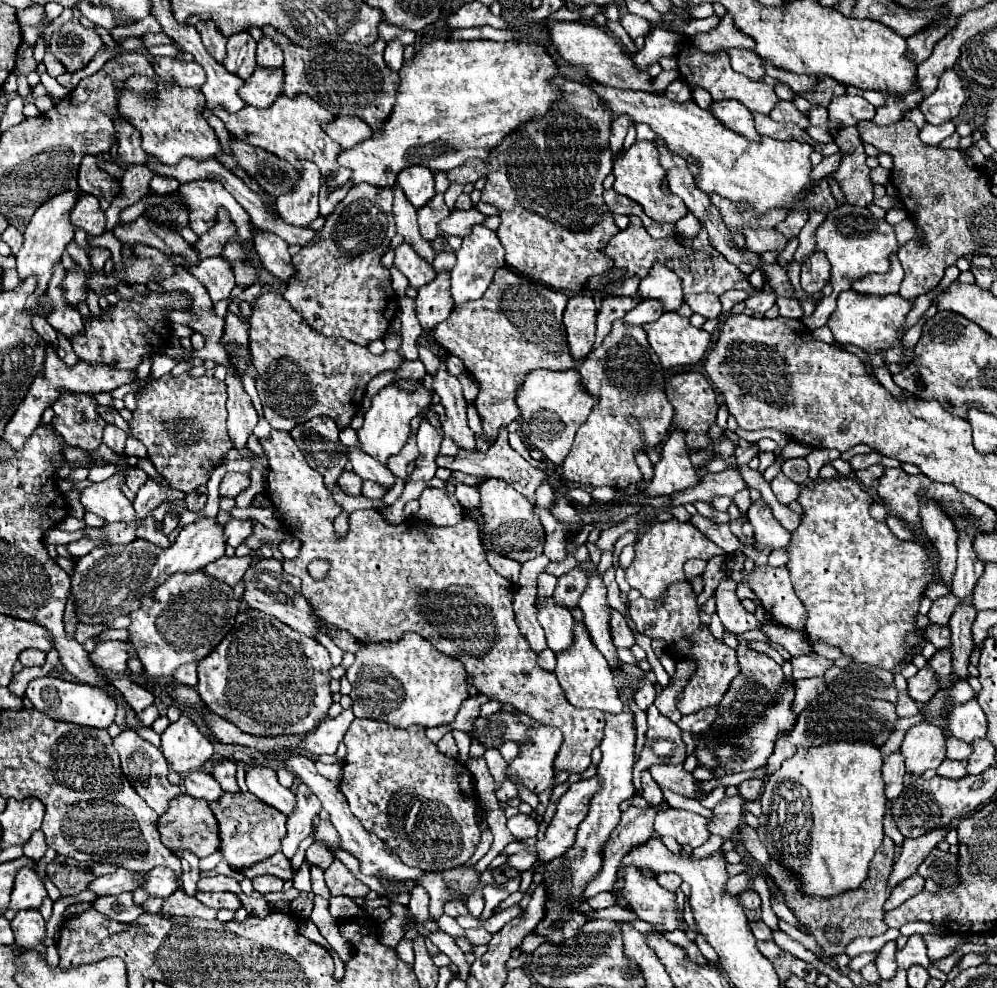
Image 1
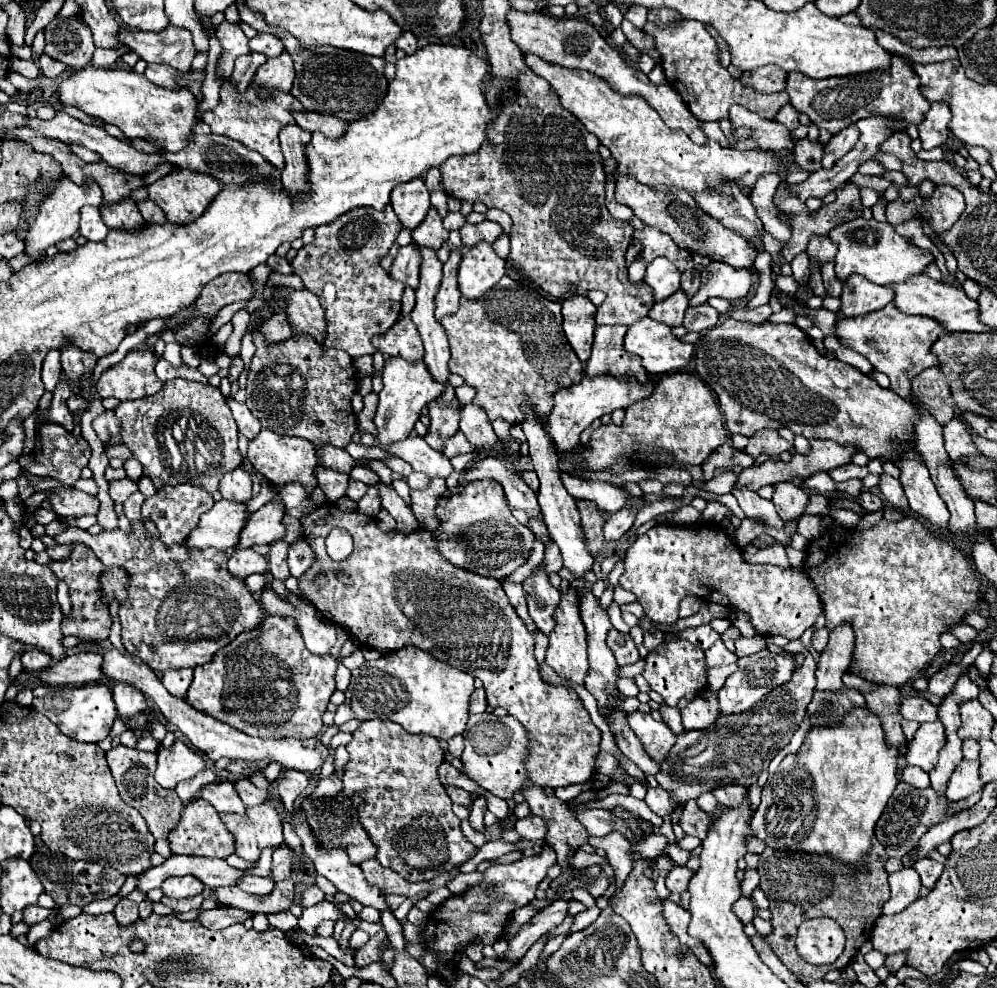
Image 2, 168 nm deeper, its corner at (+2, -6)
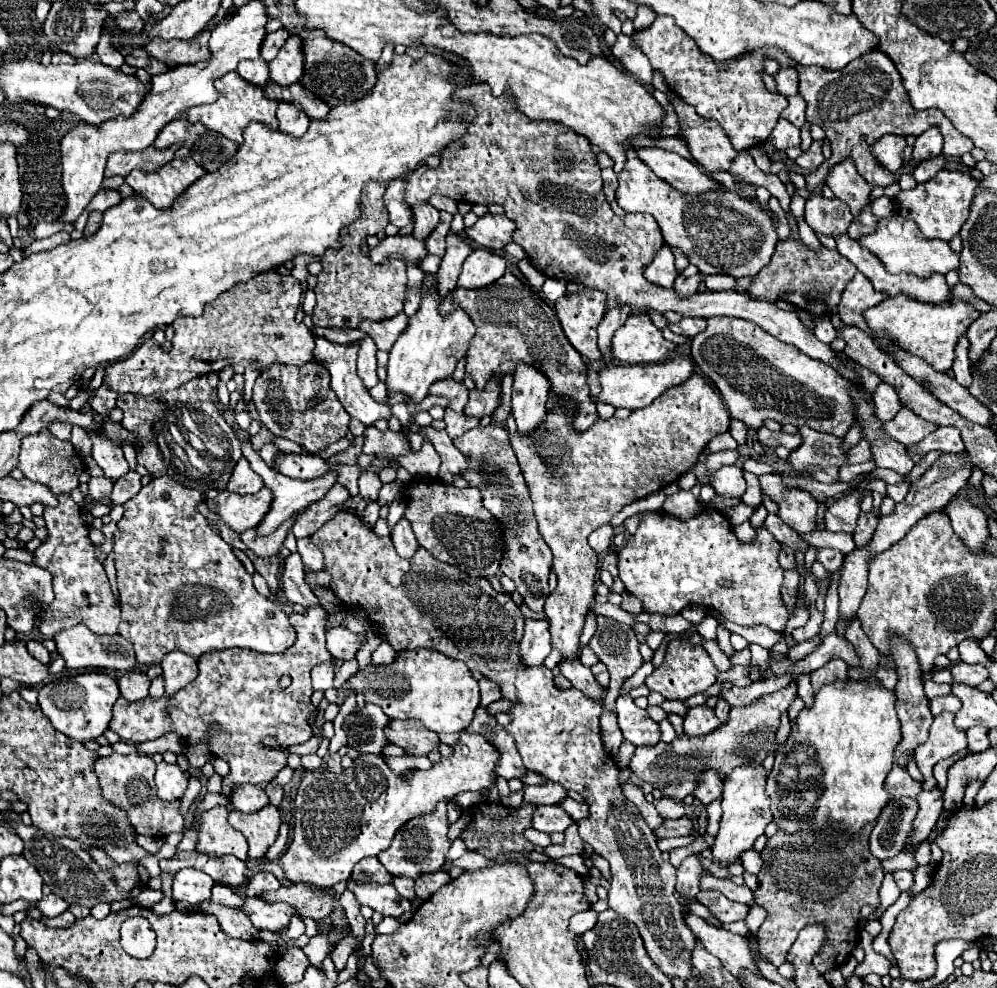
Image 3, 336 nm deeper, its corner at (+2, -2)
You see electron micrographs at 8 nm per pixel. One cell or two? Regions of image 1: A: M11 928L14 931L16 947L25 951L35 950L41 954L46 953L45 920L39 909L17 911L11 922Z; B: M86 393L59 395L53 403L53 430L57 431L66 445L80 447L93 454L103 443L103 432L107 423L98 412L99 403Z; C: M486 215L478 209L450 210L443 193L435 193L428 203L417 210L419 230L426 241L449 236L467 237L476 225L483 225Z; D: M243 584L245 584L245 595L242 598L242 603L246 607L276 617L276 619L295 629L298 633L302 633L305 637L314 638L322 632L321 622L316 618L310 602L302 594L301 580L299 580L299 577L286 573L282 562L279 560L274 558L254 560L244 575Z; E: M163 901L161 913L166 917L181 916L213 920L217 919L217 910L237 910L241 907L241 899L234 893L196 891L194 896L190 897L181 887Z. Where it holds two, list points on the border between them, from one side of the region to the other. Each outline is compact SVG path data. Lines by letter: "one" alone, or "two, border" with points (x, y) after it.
A: one
B: one
C: two, border (452, 210), (438, 225), (441, 237)
D: one
E: two, border (193, 896), (208, 906), (217, 909)

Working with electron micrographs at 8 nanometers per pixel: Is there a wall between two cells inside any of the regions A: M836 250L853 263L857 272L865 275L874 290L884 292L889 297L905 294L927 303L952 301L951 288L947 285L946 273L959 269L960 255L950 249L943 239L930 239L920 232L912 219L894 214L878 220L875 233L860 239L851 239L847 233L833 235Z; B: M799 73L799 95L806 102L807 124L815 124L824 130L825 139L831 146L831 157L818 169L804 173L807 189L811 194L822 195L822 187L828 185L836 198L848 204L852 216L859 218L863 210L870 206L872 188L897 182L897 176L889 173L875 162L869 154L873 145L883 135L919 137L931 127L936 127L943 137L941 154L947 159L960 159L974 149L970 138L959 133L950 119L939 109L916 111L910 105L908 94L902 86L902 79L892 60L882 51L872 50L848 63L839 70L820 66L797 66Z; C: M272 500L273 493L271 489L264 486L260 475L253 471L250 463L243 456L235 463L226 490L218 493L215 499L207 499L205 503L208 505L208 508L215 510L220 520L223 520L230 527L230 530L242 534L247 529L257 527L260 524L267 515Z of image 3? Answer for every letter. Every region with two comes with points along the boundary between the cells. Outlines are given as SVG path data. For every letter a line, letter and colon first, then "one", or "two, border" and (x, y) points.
A: two, border (857, 239), (871, 250), (889, 271), (907, 271), (919, 275), (939, 273), (943, 276)
B: two, border (826, 184), (826, 177), (830, 169), (848, 157), (856, 172), (872, 187)
C: two, border (265, 486), (262, 486), (253, 493), (239, 493), (226, 490)

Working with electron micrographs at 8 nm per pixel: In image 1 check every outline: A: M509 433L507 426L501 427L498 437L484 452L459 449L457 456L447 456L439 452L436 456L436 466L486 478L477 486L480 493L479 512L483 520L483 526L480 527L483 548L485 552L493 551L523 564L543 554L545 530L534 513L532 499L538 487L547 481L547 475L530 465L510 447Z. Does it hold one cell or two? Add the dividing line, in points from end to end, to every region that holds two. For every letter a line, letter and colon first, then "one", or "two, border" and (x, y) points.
A: two, border (486, 478), (503, 479), (523, 496), (531, 499)

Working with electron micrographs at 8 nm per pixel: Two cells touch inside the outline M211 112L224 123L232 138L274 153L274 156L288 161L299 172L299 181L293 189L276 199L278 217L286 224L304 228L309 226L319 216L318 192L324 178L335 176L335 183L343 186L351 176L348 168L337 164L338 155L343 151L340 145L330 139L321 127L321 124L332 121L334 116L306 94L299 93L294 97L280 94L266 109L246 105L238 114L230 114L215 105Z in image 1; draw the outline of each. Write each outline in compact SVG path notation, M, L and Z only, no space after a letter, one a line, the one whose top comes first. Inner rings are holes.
M299 93L294 97L280 94L266 109L246 105L238 114L230 114L215 105L211 112L224 123L232 138L274 153L274 156L288 161L297 171L301 169L301 161L308 160L320 168L323 178L335 176L335 183L339 186L343 186L351 176L348 168L337 164L338 155L343 151L340 145L330 139L321 127L321 124L332 121L334 116L306 94Z
M301 161L299 181L290 192L277 197L278 217L295 227L309 226L319 216L319 191L323 175L314 162Z

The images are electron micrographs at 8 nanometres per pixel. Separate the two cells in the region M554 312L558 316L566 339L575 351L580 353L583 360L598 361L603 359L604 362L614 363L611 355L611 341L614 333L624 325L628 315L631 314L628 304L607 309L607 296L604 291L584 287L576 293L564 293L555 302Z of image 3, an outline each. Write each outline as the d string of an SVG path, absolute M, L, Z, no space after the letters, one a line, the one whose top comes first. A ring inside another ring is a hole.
M584 287L576 293L564 293L555 302L554 312L558 316L558 321L562 327L562 332L566 335L570 345L575 351L580 353L583 360L598 361L603 359L603 355L598 348L597 327L607 311L607 296L604 291Z
M628 304L607 309L606 314L598 324L598 348L603 355L604 362L614 363L611 355L611 341L614 333L624 325L628 315L631 314L631 308Z

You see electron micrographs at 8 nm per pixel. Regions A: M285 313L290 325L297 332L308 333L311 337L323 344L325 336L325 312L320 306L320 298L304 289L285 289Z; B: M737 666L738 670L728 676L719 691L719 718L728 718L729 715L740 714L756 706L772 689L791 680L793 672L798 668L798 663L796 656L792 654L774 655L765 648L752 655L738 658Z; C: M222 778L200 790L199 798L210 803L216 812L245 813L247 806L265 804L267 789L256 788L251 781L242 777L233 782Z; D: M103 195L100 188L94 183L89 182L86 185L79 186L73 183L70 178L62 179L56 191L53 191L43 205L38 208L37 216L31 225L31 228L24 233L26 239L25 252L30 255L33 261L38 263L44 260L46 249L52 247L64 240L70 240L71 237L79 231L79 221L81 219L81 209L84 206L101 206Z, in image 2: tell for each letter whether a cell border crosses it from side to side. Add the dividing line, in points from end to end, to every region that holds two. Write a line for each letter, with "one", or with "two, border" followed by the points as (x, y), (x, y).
A: one
B: one
C: two, border (233, 782), (233, 789), (246, 806)
D: one

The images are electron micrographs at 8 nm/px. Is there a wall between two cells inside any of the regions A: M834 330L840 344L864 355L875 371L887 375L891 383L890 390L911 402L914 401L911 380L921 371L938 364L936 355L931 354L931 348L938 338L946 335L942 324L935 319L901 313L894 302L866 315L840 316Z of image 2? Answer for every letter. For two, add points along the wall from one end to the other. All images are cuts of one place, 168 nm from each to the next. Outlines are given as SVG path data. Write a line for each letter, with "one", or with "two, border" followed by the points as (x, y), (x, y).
A: one

